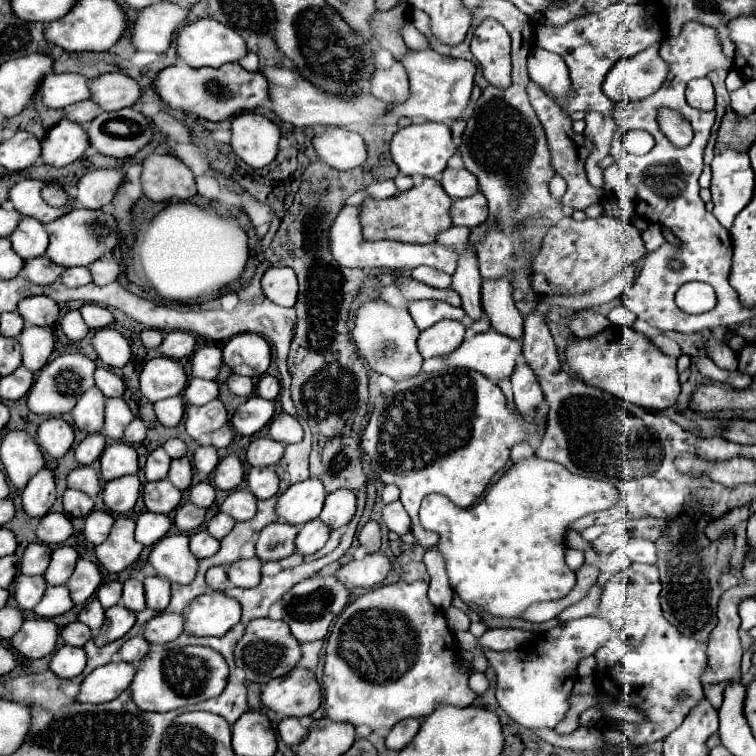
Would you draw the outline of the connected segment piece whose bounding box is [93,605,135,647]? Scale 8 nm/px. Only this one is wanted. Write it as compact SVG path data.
M115 605L105 611L105 623L93 641L95 641L95 645L103 647L107 643L121 639L133 625L135 625L135 613L131 613L123 605Z

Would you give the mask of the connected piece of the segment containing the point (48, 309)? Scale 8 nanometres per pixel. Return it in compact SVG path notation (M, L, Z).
M47 295L23 299L17 311L25 319L25 323L39 325L39 327L53 327L59 319L59 305Z

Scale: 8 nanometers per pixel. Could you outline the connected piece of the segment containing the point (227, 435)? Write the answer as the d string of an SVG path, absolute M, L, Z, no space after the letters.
M223 425L221 429L217 429L217 431L213 431L211 433L211 445L213 447L217 447L217 449L223 449L223 447L229 447L231 445L231 441L233 441L233 429L229 427L229 425Z

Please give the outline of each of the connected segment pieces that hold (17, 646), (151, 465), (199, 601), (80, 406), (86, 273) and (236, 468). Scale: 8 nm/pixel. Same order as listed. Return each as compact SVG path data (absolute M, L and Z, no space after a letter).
M29 619L11 639L11 647L27 659L41 659L55 651L59 627L51 619Z
M161 447L151 451L149 457L147 457L147 465L145 465L147 481L161 481L161 479L165 479L167 473L169 473L169 465L171 465L171 459L167 457L167 453Z
M207 591L199 595L189 605L189 615L185 617L185 631L199 637L213 635L219 637L227 633L241 619L241 605L233 597L221 591Z
M91 387L87 393L81 395L77 405L71 411L73 423L83 429L85 433L99 433L103 431L105 419L105 397L97 387Z
M71 267L59 277L59 281L67 287L83 287L83 285L89 285L93 277L87 267Z
M227 455L225 459L221 459L215 467L215 487L217 489L223 489L223 491L233 491L241 485L245 477L245 469L243 469L243 463L237 455Z

